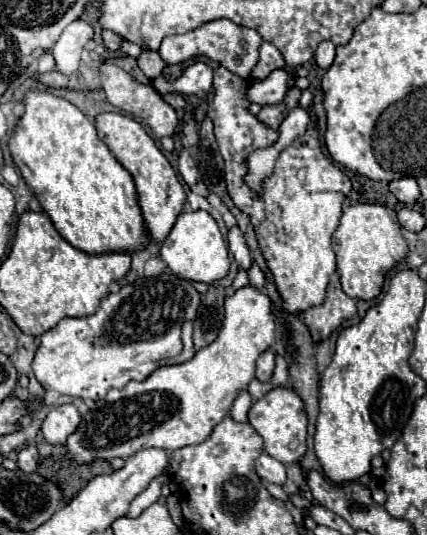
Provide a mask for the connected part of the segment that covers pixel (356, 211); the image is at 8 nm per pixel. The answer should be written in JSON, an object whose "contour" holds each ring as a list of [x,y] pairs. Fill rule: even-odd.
{"contour":[[[358,203],[344,209],[332,247],[338,261],[342,289],[352,299],[370,301],[380,295],[386,275],[408,255],[408,245],[400,233],[400,225],[392,219],[388,207]]]}

